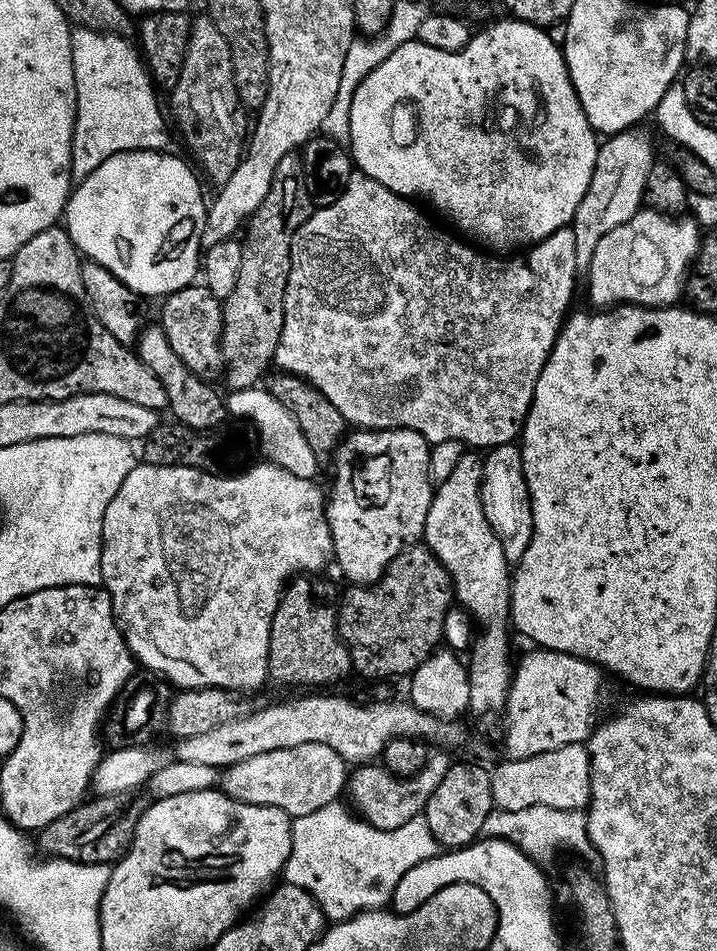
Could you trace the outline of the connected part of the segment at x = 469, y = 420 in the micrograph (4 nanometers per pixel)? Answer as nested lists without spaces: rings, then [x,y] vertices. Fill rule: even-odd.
[[[354,174],[344,187],[343,194],[333,204],[323,205],[322,211],[313,211],[312,217],[298,229],[292,239],[290,278],[286,286],[282,338],[278,342],[275,367],[281,373],[299,376],[308,381],[330,400],[331,405],[342,414],[342,418],[349,425],[360,430],[409,428],[426,437],[429,445],[459,440],[472,450],[487,450],[494,446],[511,444],[521,435],[524,419],[534,398],[534,386],[570,310],[568,306],[579,271],[575,257],[574,232],[570,226],[559,228],[533,245],[527,251],[529,253],[526,258],[501,258],[496,254],[485,254],[471,243],[463,239],[455,240],[450,233],[435,228],[412,204],[415,203],[411,199],[386,190],[382,182],[374,182],[374,178],[363,174]],[[320,212],[324,212],[328,219],[328,236],[324,236],[320,229],[320,223],[324,220]]]

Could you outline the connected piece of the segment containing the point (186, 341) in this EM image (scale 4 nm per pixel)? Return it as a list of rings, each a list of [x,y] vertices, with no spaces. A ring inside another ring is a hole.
[[[203,283],[187,284],[182,290],[163,297],[158,323],[166,334],[166,342],[195,376],[200,376],[209,382],[215,381],[221,375],[224,366],[224,355],[220,349],[222,326],[224,325],[224,309],[222,302]]]

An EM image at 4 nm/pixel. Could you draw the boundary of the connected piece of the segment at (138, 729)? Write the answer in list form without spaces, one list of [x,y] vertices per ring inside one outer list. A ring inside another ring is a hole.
[[[147,670],[137,671],[120,687],[120,693],[108,707],[102,725],[103,743],[112,750],[151,745],[151,740],[160,731],[165,731],[168,723],[168,703],[172,701],[173,695],[173,685],[167,680]]]

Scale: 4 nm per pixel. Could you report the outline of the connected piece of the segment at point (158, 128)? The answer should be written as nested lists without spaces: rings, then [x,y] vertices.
[[[76,28],[72,34],[72,65],[76,83],[76,125],[72,135],[72,178],[79,182],[85,180],[106,158],[119,152],[138,152],[141,150],[160,150],[165,147],[168,132],[164,129],[164,116],[156,101],[157,89],[135,47],[127,44],[123,35],[107,30],[95,32],[89,28]]]

